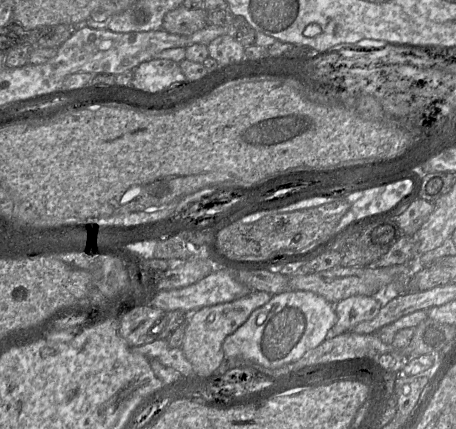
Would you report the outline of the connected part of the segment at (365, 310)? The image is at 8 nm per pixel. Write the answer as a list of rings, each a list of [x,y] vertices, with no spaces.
[[[355,295],[335,304],[337,321],[330,336],[351,332],[361,322],[375,318],[384,304],[383,296]]]

